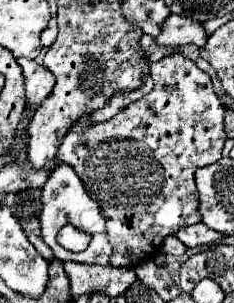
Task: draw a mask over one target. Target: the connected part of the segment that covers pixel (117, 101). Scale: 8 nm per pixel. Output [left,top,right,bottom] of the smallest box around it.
[89,76,151,124]

